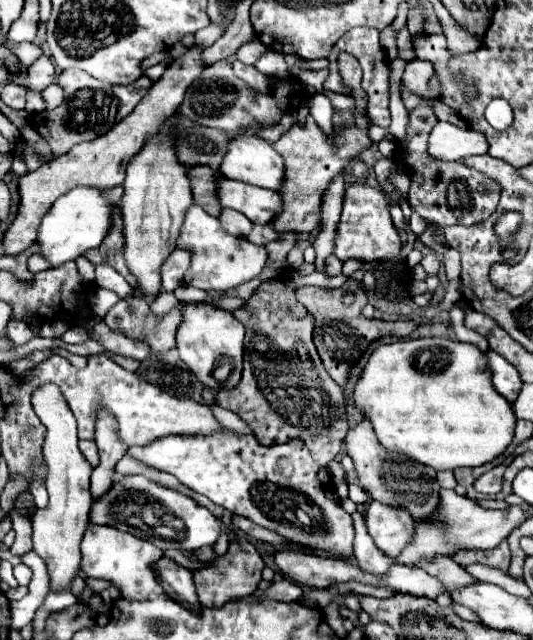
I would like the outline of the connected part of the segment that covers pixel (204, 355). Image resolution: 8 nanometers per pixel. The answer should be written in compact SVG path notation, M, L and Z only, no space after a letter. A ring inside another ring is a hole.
M186 302L182 306L182 324L178 326L176 332L176 348L180 352L180 360L190 368L190 372L196 374L196 378L210 386L210 388L232 388L240 382L242 376L242 354L244 354L244 324L238 322L234 318L232 312L220 310L212 304L204 304L204 302ZM218 358L232 358L234 360L234 370L230 372L230 376L226 378L224 384L220 384L214 378L214 368L216 368L216 360Z

